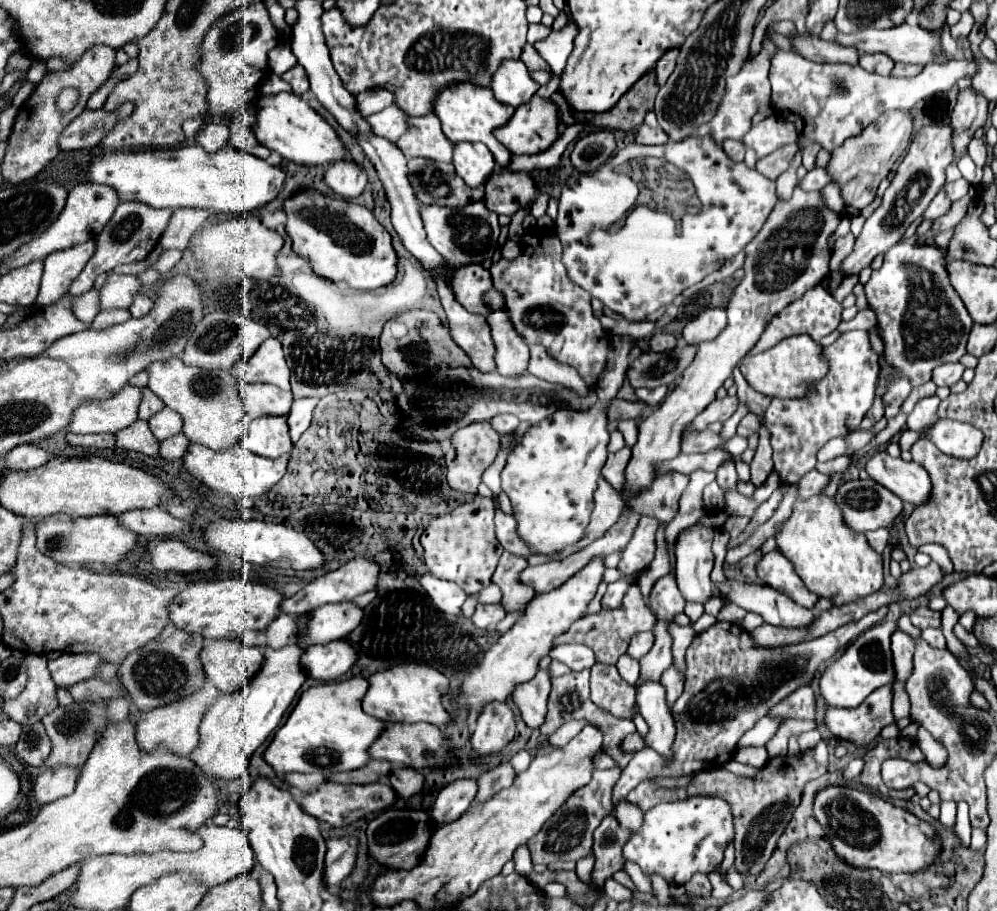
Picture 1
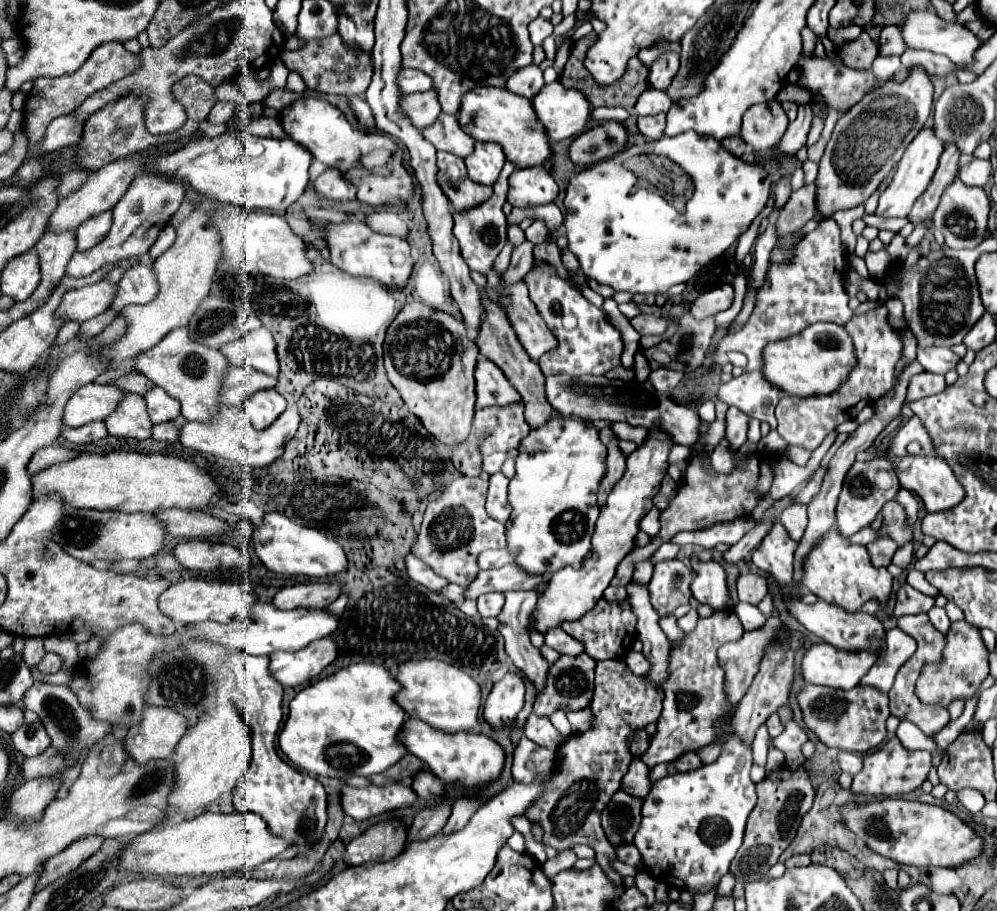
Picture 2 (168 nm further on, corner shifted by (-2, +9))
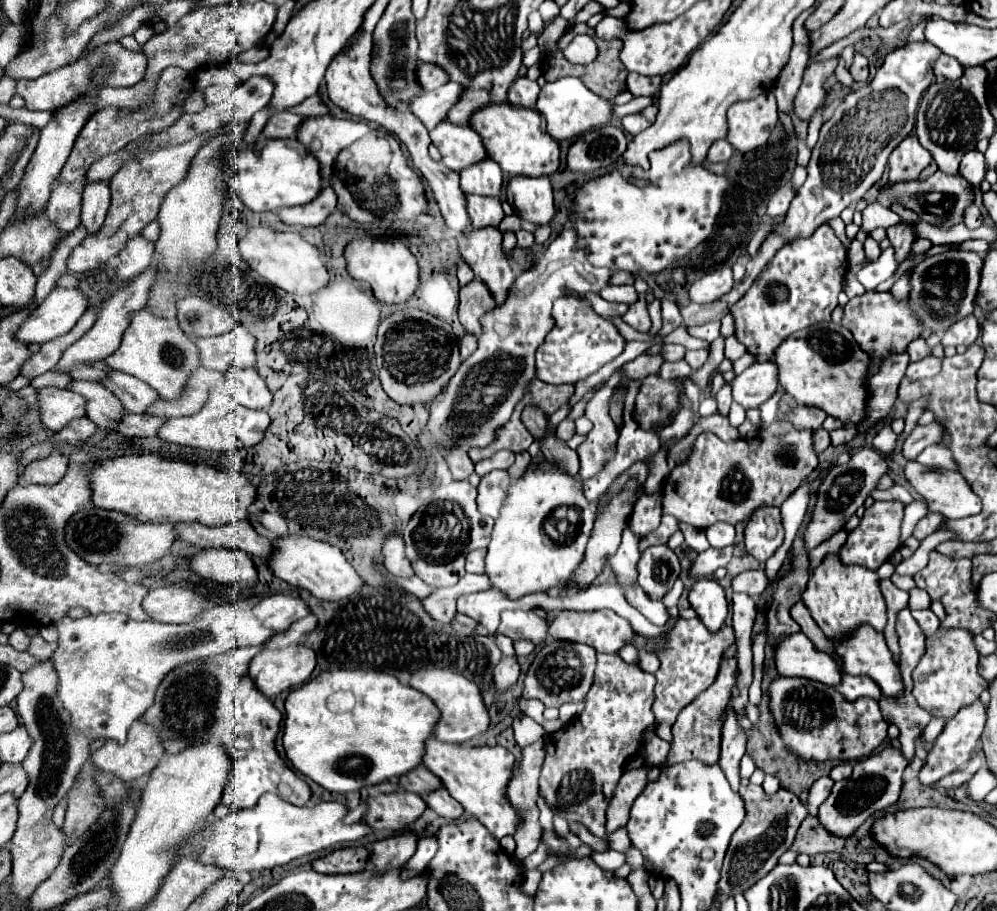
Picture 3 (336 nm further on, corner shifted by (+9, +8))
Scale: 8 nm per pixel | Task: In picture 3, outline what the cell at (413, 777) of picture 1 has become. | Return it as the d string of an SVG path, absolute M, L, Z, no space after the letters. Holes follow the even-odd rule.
M435 789L435 791L429 791L425 797L425 803L429 809L433 809L439 817L445 817L445 819L459 819L463 815L463 807L453 799L449 797L449 793L445 789Z

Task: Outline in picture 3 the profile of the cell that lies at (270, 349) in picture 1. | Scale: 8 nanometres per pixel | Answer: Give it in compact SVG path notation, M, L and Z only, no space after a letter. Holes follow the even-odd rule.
M237 325L227 335L197 339L195 345L199 347L205 369L223 373L233 365L255 369L255 337L243 325Z

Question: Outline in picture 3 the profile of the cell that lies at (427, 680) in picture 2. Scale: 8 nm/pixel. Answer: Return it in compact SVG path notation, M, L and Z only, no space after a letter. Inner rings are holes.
M419 667L411 671L409 685L421 693L425 693L435 707L441 711L439 721L435 725L435 739L445 743L465 743L467 739L487 731L489 727L489 715L485 709L485 703L479 695L479 689L473 681L465 679L459 673L453 673L449 669L437 669L437 667Z

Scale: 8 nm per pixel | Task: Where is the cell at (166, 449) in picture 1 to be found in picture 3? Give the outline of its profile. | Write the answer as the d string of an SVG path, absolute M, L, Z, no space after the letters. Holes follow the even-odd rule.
M125 413L125 419L119 423L117 429L119 429L119 433L123 433L127 437L155 437L165 421L167 421L167 417Z

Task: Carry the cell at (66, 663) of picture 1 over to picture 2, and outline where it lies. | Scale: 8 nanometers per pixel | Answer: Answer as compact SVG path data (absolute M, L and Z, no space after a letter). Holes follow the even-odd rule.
M46 654L38 666L42 674L56 674L60 668L62 668L62 658L58 654Z

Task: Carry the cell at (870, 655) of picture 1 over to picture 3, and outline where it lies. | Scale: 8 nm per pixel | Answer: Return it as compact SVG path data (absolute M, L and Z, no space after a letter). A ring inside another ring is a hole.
M803 633L789 635L775 647L775 665L783 677L805 677L825 685L839 685L843 679L835 659L815 649Z

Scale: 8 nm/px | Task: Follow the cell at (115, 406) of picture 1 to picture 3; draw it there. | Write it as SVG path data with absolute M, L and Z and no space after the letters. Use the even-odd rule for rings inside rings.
M45 387L37 391L37 403L41 411L41 421L51 431L61 431L73 419L85 415L85 399L75 391Z

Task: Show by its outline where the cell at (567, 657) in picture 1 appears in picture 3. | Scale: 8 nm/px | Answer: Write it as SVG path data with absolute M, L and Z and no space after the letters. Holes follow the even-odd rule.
M503 611L497 631L511 639L527 639L533 645L545 645L549 639L547 621L525 611Z

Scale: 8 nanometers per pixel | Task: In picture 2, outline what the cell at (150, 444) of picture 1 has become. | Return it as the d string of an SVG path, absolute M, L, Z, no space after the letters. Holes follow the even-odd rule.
M124 394L120 406L116 406L114 414L104 420L108 434L116 438L136 438L146 440L150 438L152 422L146 412L144 398L138 394Z

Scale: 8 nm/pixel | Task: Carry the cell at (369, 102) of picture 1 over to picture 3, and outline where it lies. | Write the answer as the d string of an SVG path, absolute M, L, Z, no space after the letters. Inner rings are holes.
M431 63L419 65L415 71L415 77L417 77L417 83L423 91L433 91L449 81L449 79L445 79L445 71L441 71L439 67L433 67Z

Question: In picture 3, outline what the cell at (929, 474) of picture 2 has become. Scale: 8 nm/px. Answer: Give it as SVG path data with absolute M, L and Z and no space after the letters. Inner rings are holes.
M909 461L905 465L905 479L913 485L913 489L919 493L919 497L927 503L929 511L941 513L945 519L961 519L961 517L969 517L969 515L975 515L981 511L979 497L971 491L969 483L965 483L965 479L959 471L929 469L917 461Z

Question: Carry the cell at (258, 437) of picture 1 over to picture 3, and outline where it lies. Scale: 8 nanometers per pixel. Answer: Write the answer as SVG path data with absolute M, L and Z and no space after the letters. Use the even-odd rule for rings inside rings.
M231 367L225 375L231 397L247 409L269 409L273 393L267 389L257 371L241 371L241 367Z

